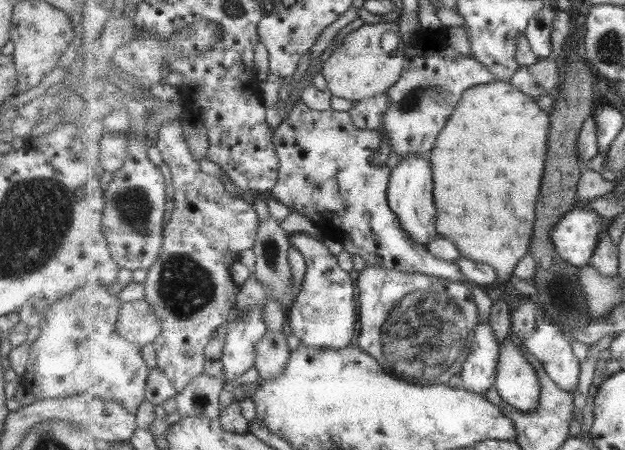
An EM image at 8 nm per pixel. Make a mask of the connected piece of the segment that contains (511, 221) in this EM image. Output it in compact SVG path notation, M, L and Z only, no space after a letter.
M496 80L486 85L473 86L466 90L461 101L458 103L457 109L450 116L445 128L442 129L440 137L436 142L436 147L429 152L431 154L431 165L434 166L434 180L436 180L436 202L438 202L437 231L440 236L447 238L450 242L456 243L462 257L493 266L493 269L497 272L497 281L500 284L498 293L502 291L508 282L511 282L518 263L530 252L535 224L538 221L536 210L538 204L536 202L538 202L538 196L540 196L543 185L546 159L548 156L547 142L551 126L549 113L541 109L537 99L524 94L524 92L516 88L511 82Z

